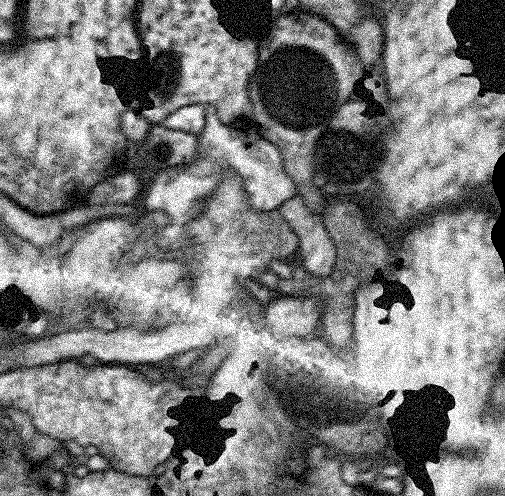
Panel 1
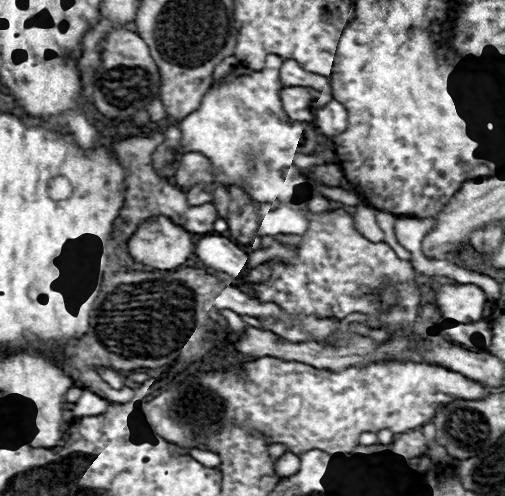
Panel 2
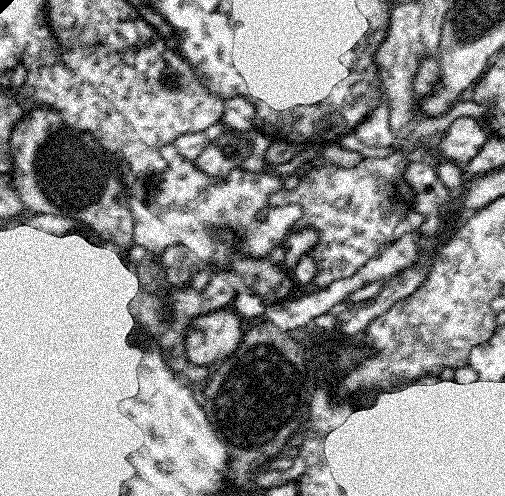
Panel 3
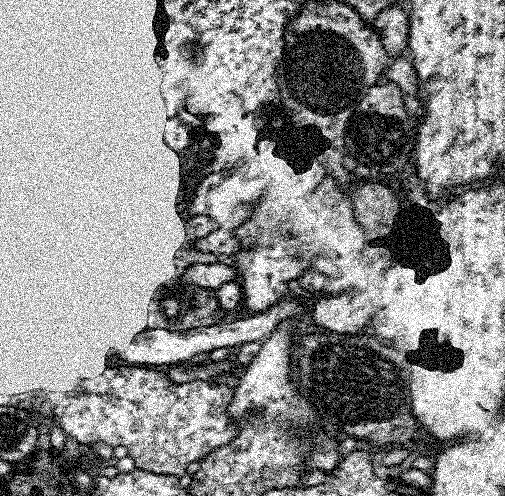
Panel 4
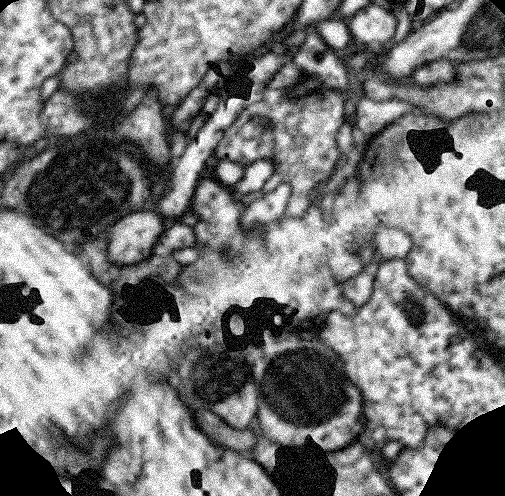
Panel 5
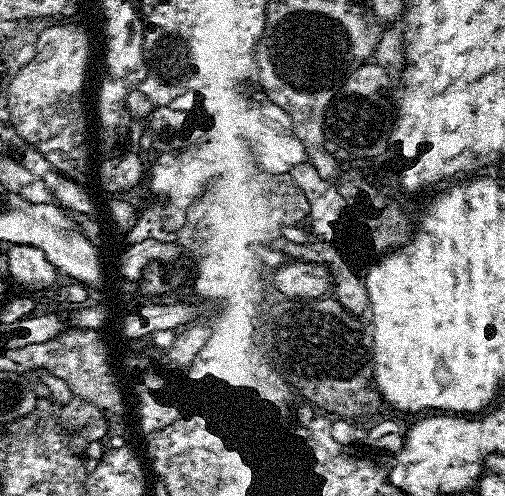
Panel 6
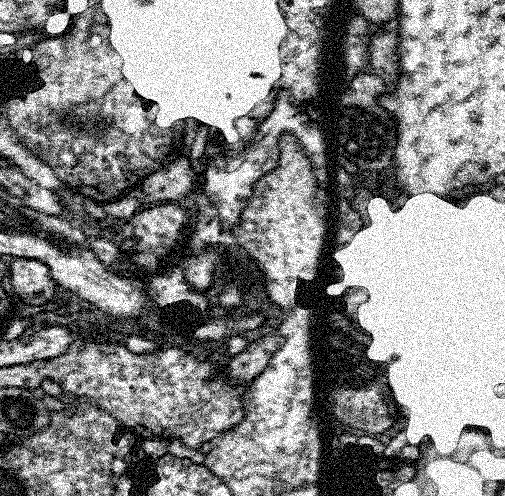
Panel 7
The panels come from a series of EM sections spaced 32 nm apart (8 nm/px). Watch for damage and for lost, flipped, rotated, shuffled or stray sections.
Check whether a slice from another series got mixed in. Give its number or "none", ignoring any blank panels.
none

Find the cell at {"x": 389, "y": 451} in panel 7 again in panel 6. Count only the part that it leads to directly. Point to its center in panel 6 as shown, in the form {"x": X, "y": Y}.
{"x": 387, "y": 427}

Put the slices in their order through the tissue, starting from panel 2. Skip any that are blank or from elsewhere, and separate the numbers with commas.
2, 3, 5, 4, 1, 6, 7

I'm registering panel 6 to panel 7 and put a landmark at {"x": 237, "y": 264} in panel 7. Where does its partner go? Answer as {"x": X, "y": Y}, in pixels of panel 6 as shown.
{"x": 167, "y": 260}

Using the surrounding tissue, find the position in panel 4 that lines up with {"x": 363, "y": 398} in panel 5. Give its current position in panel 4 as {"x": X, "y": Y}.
{"x": 287, "y": 23}

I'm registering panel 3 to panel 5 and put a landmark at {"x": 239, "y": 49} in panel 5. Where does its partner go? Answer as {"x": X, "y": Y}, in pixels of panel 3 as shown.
{"x": 429, "y": 268}

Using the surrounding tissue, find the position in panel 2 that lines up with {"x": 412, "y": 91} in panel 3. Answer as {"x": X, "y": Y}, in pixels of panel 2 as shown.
{"x": 466, "y": 233}

